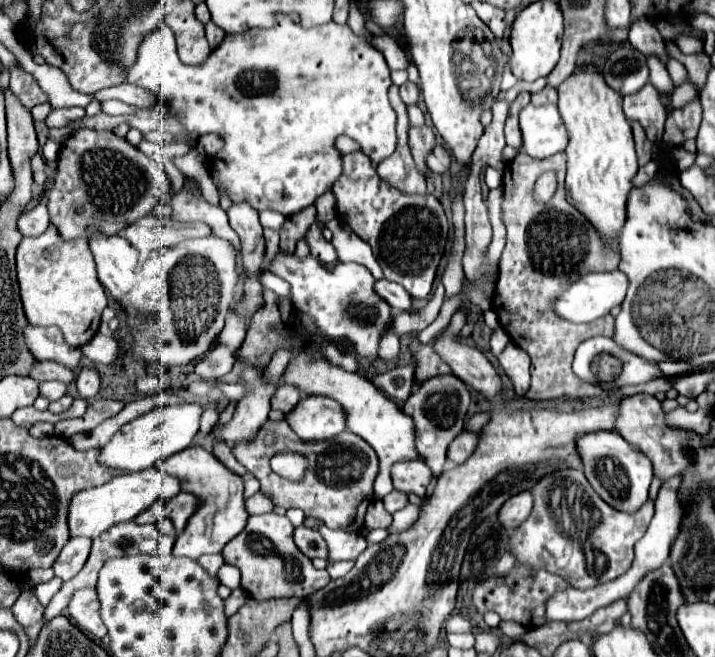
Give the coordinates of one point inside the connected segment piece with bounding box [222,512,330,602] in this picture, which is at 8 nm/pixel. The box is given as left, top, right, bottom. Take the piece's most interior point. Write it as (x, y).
(272, 566)

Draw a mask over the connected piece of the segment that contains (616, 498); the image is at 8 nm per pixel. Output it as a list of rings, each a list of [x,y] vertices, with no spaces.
[[[616,432],[582,434],[576,440],[576,450],[584,466],[584,476],[606,504],[622,512],[636,512],[646,502],[648,488],[654,474],[652,464],[648,456],[632,448],[620,434]]]

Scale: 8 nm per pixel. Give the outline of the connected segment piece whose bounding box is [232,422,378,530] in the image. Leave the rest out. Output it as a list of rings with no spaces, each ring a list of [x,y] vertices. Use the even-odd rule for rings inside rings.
[[[268,424],[268,428],[264,428],[262,434],[258,434],[256,442],[240,444],[232,452],[238,458],[238,462],[260,480],[262,492],[270,494],[276,506],[282,506],[286,510],[300,508],[306,516],[320,518],[332,530],[354,528],[358,518],[364,518],[368,504],[374,500],[372,484],[378,474],[378,456],[370,448],[370,444],[366,444],[360,436],[354,436],[352,432],[342,432],[340,436],[336,436],[336,440],[326,442],[298,442],[298,436],[288,428],[288,424]],[[284,450],[302,452],[302,456],[306,456],[308,468],[304,472],[302,482],[290,482],[274,474],[274,470],[270,468],[270,458],[276,452]]]

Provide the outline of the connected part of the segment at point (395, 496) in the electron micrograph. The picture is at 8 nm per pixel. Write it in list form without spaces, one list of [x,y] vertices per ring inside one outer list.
[[[392,490],[388,496],[382,498],[382,502],[384,502],[384,508],[386,508],[390,514],[394,514],[396,510],[402,510],[402,508],[408,504],[408,496],[406,496],[404,492]]]

